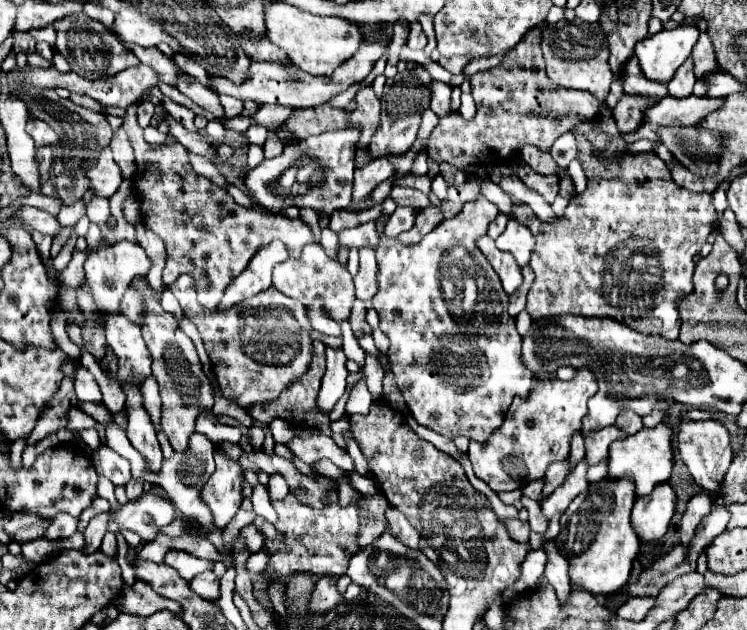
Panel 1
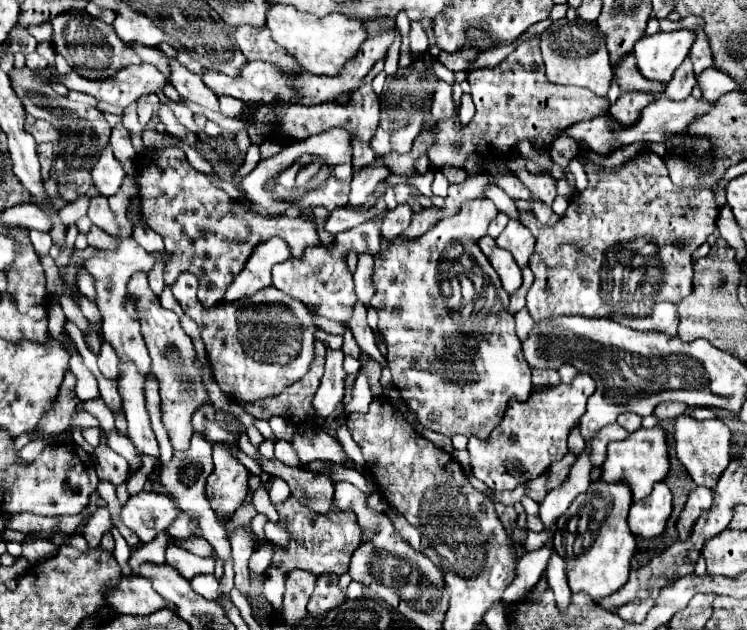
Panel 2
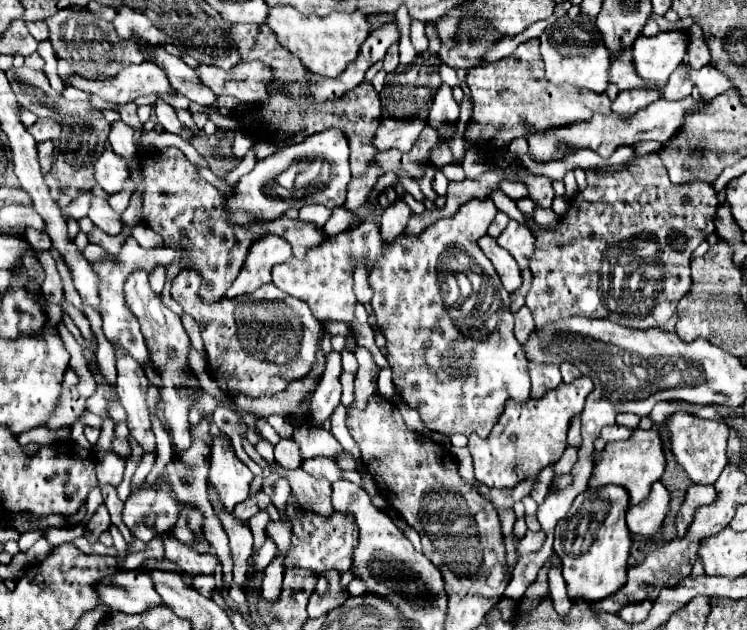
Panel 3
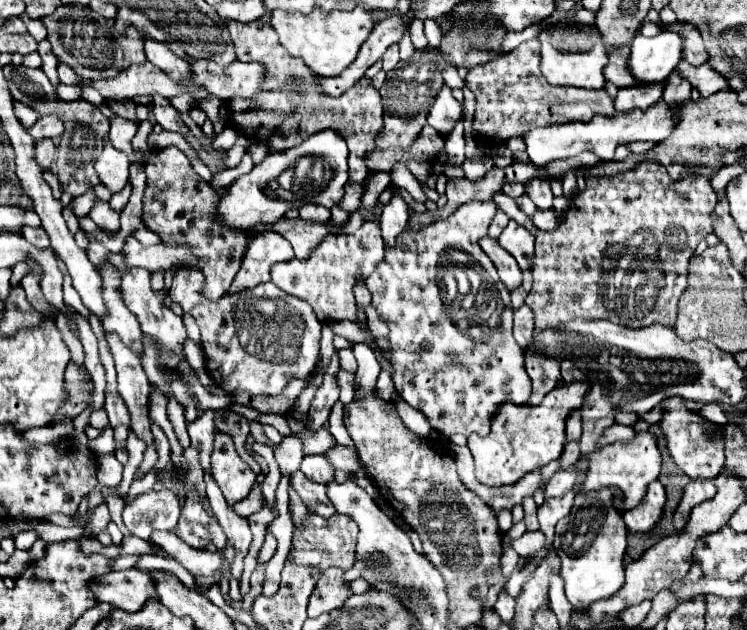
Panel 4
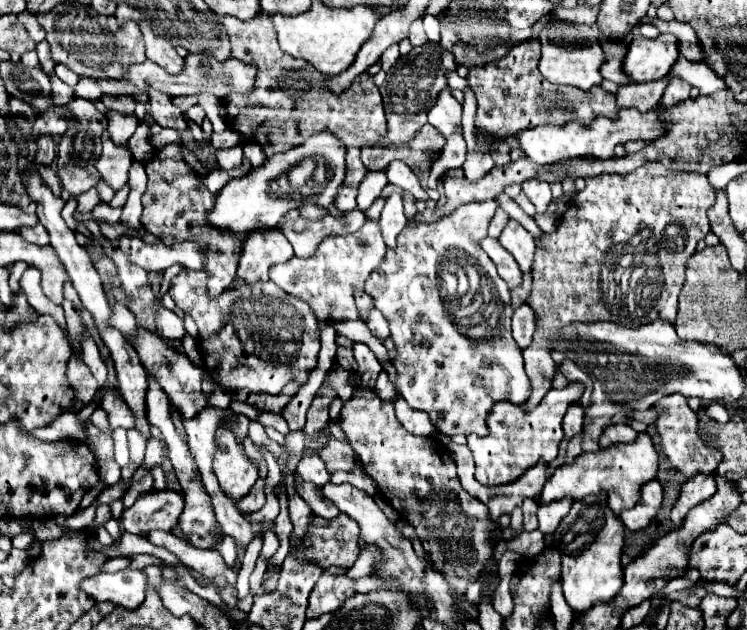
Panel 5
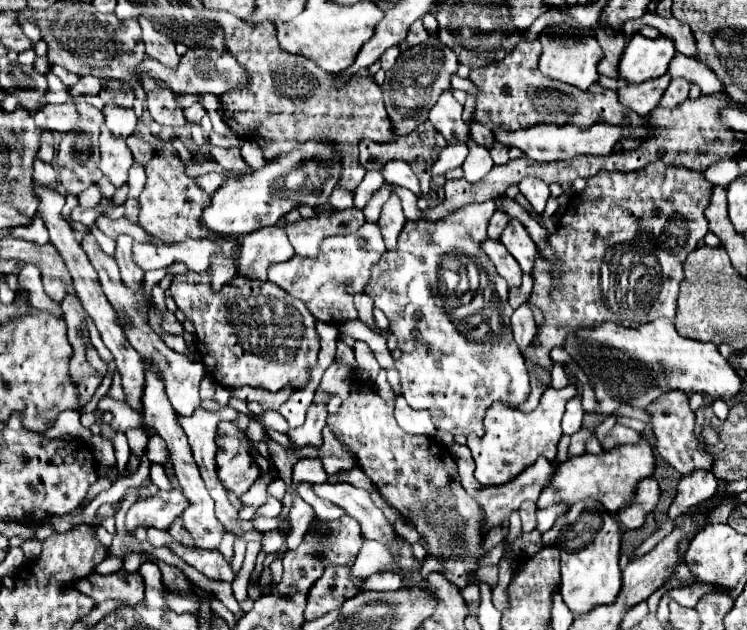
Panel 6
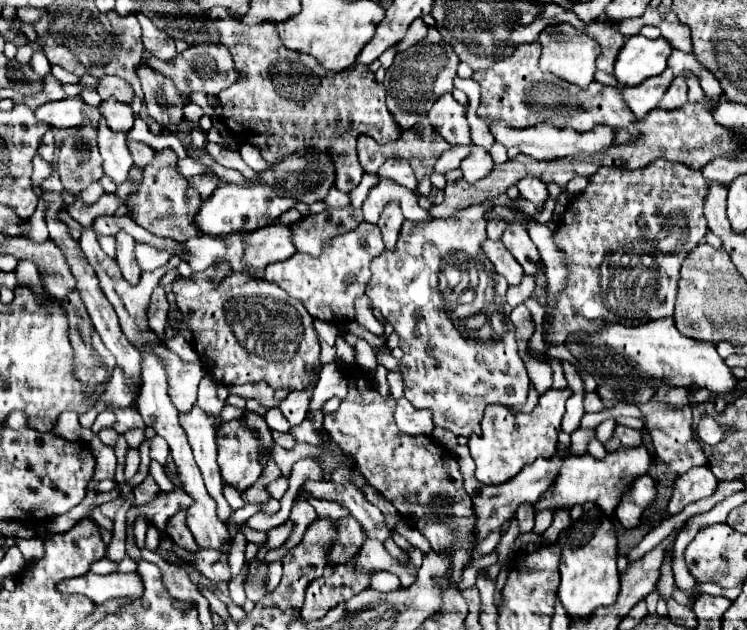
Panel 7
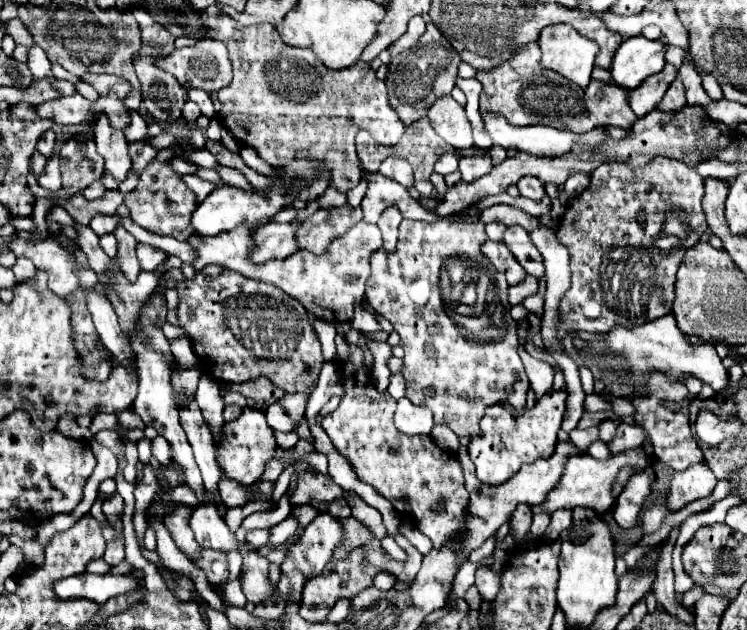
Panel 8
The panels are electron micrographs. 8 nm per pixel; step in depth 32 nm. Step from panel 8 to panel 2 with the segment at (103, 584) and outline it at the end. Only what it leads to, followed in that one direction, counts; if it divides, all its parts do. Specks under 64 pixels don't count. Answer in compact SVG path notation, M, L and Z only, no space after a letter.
M120 576L118 584L104 592L108 606L120 614L150 614L158 608L172 608L158 592L152 588L152 582L144 576Z

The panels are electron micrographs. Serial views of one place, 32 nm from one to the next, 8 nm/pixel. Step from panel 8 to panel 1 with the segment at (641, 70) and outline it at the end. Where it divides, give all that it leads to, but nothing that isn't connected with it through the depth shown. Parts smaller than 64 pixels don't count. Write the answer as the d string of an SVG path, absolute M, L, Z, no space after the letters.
M678 26L676 30L662 30L636 44L636 58L648 80L668 82L680 64L690 56L698 40L696 26Z

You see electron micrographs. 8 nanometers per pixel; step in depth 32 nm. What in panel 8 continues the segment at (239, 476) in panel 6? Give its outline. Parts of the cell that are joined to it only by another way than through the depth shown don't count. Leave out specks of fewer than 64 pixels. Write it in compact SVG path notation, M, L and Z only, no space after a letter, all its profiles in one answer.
M246 406L238 420L224 424L218 460L220 460L220 466L224 468L224 476L234 478L240 484L248 486L262 476L266 462L274 458L276 450L278 450L278 444L276 444L272 426L266 422L266 412L262 408Z

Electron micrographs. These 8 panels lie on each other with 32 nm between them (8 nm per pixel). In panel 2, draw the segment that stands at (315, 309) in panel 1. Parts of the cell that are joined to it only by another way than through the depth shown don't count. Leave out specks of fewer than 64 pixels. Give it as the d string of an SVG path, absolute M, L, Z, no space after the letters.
M314 318L316 326L320 330L324 330L326 334L344 334L344 324L334 322L334 320L326 320L326 318Z

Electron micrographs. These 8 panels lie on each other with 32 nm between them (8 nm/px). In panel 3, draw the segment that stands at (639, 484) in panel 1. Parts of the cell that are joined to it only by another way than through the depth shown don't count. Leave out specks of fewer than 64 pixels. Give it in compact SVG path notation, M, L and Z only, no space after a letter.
M634 430L630 440L612 442L602 452L594 454L588 488L600 488L606 484L622 486L628 492L628 508L630 508L648 496L652 482L660 480L662 470L664 470L664 454L662 454L662 444L660 444L658 432Z

